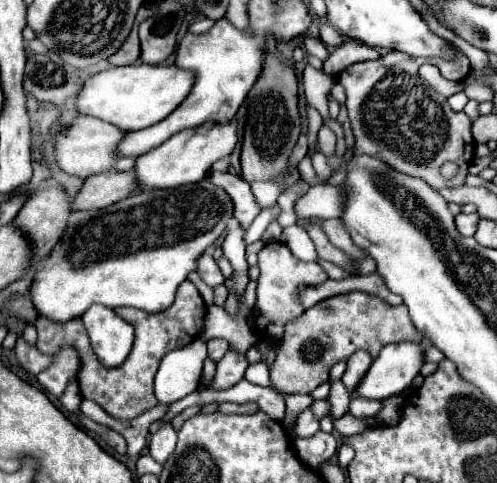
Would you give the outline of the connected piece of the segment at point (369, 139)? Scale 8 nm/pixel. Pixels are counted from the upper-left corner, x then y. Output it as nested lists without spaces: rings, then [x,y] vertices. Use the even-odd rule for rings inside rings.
[[[391,51],[377,61],[361,61],[347,69],[343,69],[337,77],[337,83],[343,85],[347,93],[347,111],[355,133],[355,151],[357,153],[369,153],[379,159],[383,159],[387,165],[395,167],[397,171],[403,171],[413,177],[425,179],[433,189],[441,187],[455,187],[465,181],[467,167],[475,153],[475,141],[471,135],[471,119],[465,113],[455,113],[447,99],[443,95],[437,95],[437,91],[419,77],[419,67],[431,59],[415,59],[407,53]],[[453,161],[457,163],[459,171],[453,179],[445,179],[441,175],[441,165]]]

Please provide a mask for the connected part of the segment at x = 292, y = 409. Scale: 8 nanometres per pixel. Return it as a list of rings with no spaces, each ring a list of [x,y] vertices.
[[[286,395],[285,402],[286,413],[282,423],[284,426],[288,427],[301,412],[314,402],[314,399],[310,395]]]

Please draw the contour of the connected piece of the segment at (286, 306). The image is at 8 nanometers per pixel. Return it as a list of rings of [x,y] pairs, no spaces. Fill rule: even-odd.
[[[283,241],[267,243],[259,251],[259,269],[261,269],[261,275],[257,279],[257,303],[253,307],[253,323],[263,337],[275,339],[275,343],[281,343],[283,325],[305,311],[299,301],[301,287],[323,283],[327,279],[327,273],[313,261],[307,263],[297,259]]]

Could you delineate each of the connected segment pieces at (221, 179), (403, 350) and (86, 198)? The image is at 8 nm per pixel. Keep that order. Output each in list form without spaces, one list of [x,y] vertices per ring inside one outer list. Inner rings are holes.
[[[211,171],[207,177],[213,185],[221,187],[233,201],[233,217],[243,225],[249,227],[251,221],[259,215],[261,207],[257,207],[257,201],[253,199],[249,183],[241,175],[233,175],[229,171]]]
[[[389,343],[373,359],[367,375],[351,393],[361,399],[387,399],[405,391],[423,365],[423,349],[415,343]]]
[[[97,173],[85,179],[83,187],[71,201],[71,211],[91,211],[91,209],[101,209],[117,203],[119,199],[125,199],[131,189],[135,187],[133,173]]]

